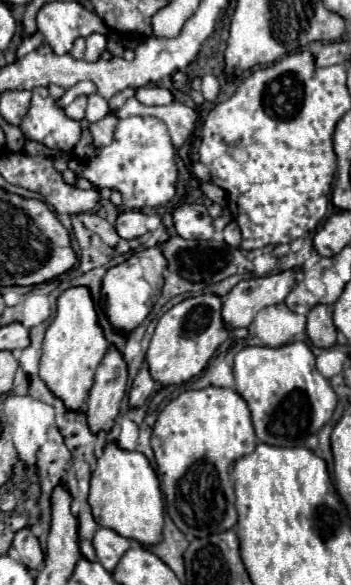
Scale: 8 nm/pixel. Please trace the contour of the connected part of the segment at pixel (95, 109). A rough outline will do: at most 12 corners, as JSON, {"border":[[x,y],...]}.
{"border":[[100,94],[88,96],[86,120],[98,122],[110,112]]}

